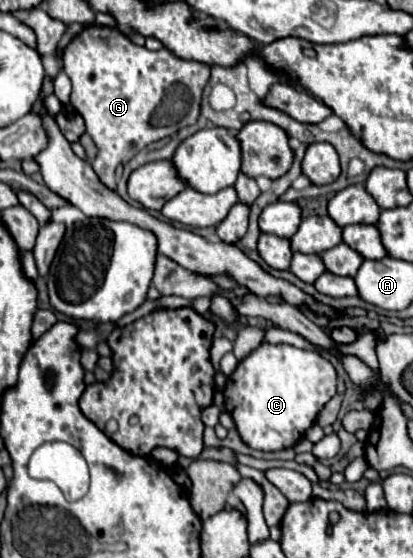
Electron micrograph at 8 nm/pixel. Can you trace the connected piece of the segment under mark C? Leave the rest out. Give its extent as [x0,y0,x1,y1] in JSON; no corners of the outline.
[225,343,337,451]

